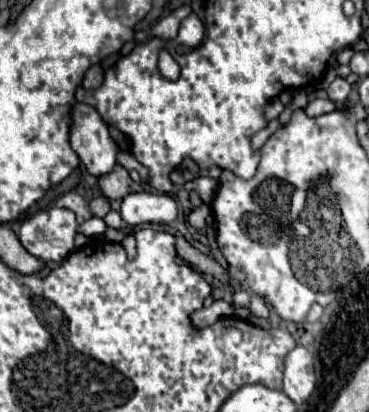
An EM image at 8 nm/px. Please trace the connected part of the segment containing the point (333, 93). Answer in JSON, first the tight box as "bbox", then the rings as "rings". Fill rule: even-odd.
{"bbox":[327,78,351,104],"rings":[[[335,78],[335,80],[331,82],[331,86],[327,88],[327,96],[329,96],[329,100],[333,100],[335,104],[347,102],[349,92],[351,92],[351,84],[345,82],[343,78]]]}

